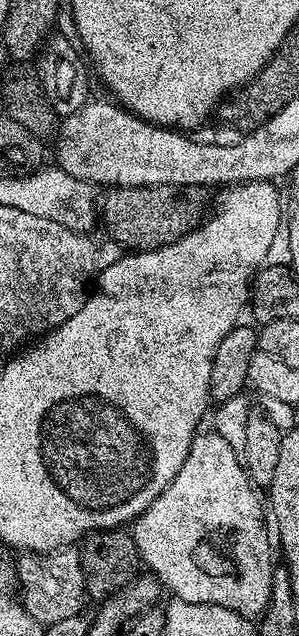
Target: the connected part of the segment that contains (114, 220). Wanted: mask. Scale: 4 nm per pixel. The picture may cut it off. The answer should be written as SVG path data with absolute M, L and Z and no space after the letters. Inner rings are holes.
M188 184L183 185L178 188L175 185L153 185L153 186L144 186L142 188L122 188L120 186L109 188L105 193L107 193L102 201L102 207L100 206L100 221L107 231L107 233L120 245L126 247L125 250L133 251L133 252L148 252L150 250L161 249L162 247L169 245L170 243L176 242L178 239L184 237L186 234L190 232L190 230L194 230L197 226L200 225L201 221L203 221L205 215L208 211L208 206L211 200L211 192L207 186L198 185L198 184Z

